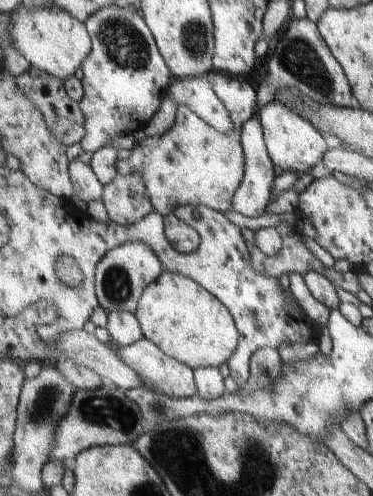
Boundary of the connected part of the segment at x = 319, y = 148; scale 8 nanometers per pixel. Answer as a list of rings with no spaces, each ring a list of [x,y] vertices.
[[[273,101],[258,111],[268,154],[276,168],[283,172],[296,172],[300,175],[312,170],[318,161],[323,161],[332,142],[315,129],[310,122],[305,121],[294,110],[290,110],[280,101]]]

